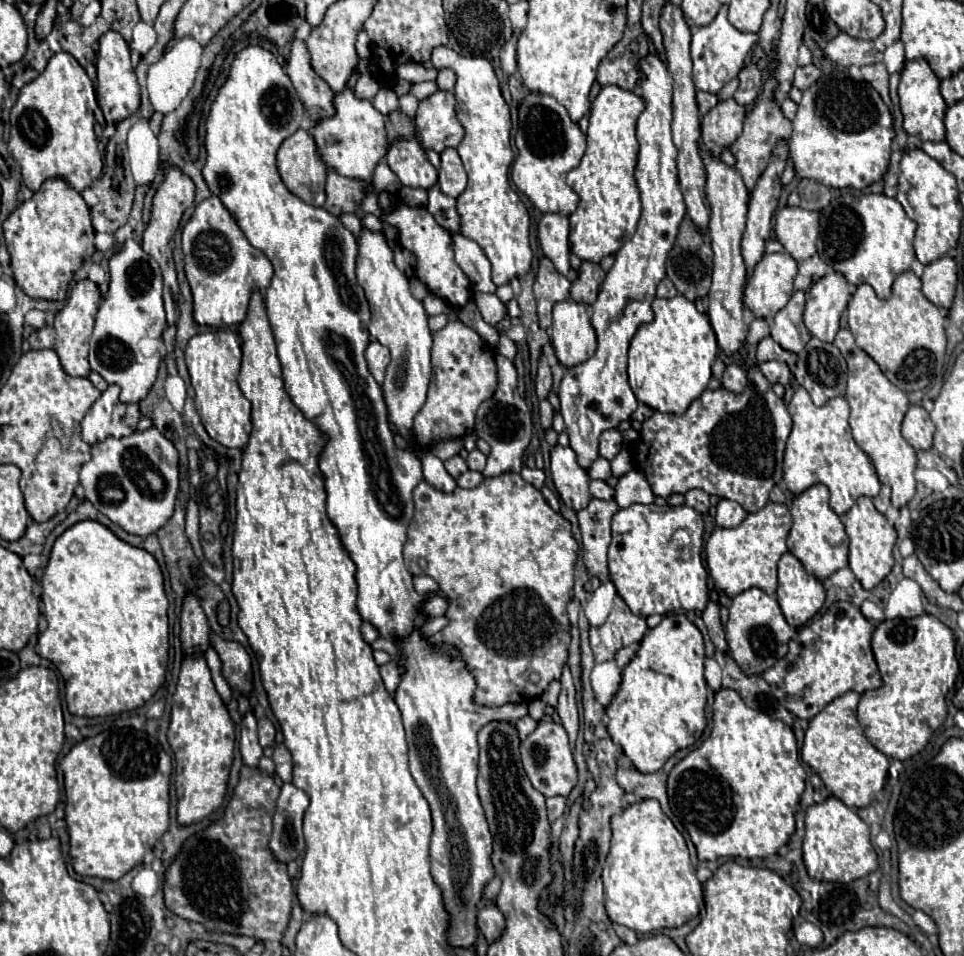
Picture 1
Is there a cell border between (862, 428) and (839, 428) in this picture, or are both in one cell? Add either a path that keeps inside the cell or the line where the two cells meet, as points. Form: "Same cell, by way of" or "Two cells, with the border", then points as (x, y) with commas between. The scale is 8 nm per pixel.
Two cells, with the border (845, 396), (850, 407), (849, 425), (852, 429), (853, 439), (863, 450), (863, 453), (871, 460), (875, 473), (877, 473), (877, 477), (882, 484)

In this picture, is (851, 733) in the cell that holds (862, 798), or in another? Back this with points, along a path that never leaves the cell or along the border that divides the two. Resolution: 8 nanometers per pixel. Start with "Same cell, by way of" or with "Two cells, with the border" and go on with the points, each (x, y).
Same cell, by way of (863, 747)

